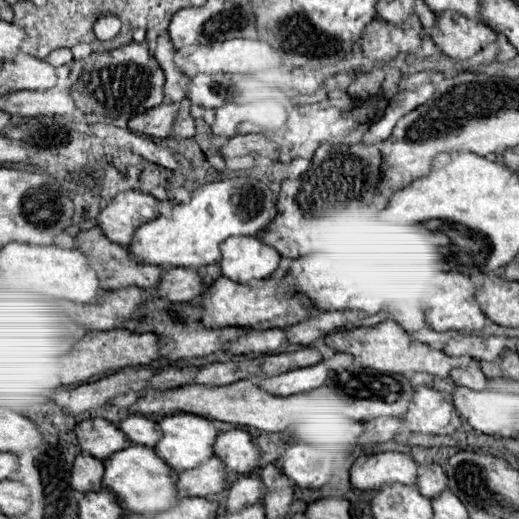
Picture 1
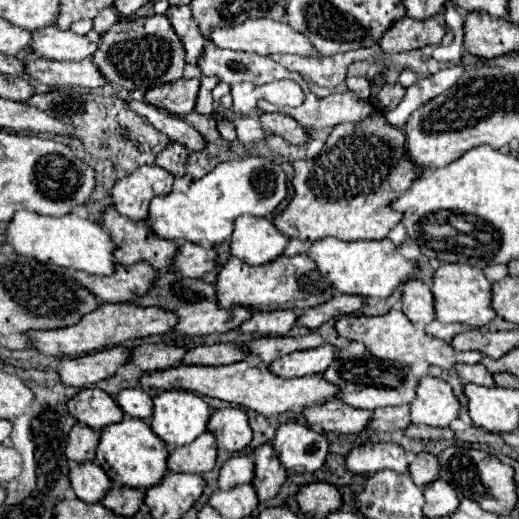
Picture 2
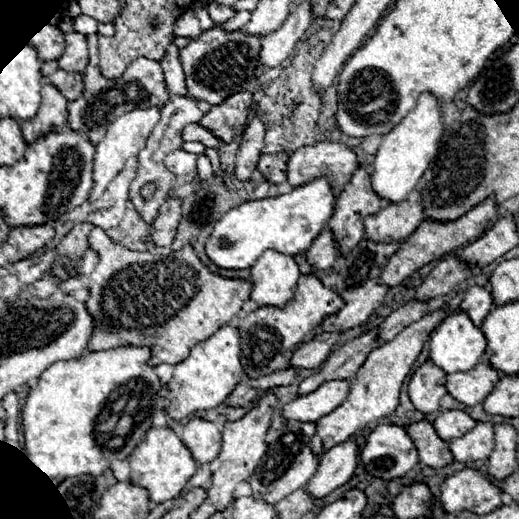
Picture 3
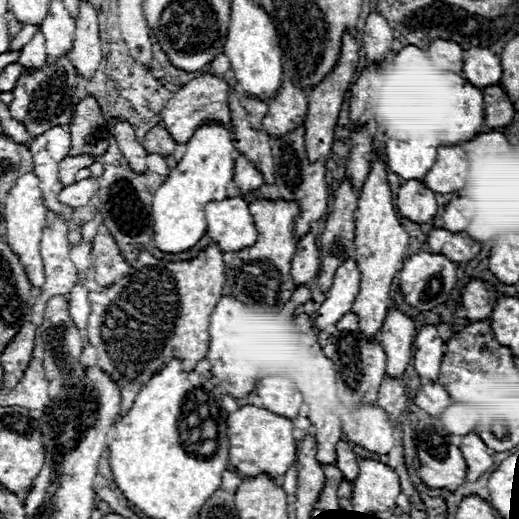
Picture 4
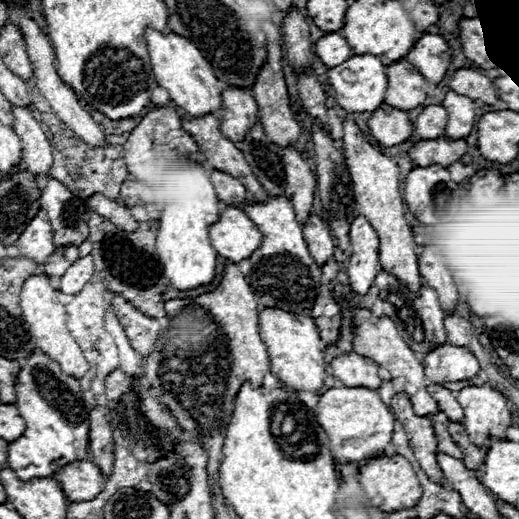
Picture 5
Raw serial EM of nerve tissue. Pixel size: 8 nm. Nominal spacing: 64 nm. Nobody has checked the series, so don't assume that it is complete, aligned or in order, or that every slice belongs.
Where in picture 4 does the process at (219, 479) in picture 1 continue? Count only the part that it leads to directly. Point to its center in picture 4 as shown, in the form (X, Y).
(451, 173)

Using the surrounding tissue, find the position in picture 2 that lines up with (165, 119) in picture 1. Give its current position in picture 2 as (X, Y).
(181, 95)

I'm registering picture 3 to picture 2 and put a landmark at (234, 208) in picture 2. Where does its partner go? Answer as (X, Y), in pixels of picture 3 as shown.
(267, 237)

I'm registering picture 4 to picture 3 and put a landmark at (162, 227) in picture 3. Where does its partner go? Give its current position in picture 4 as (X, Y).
(109, 252)

